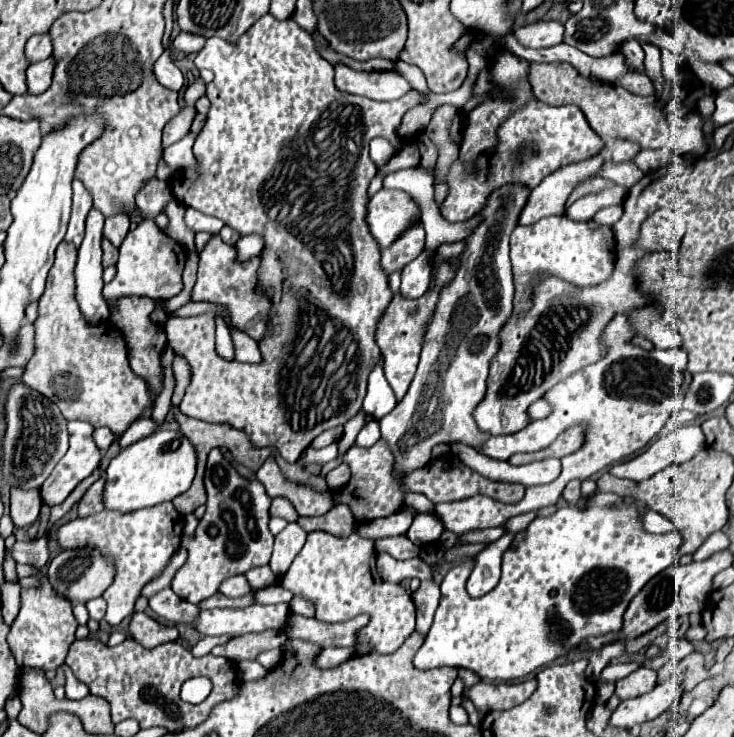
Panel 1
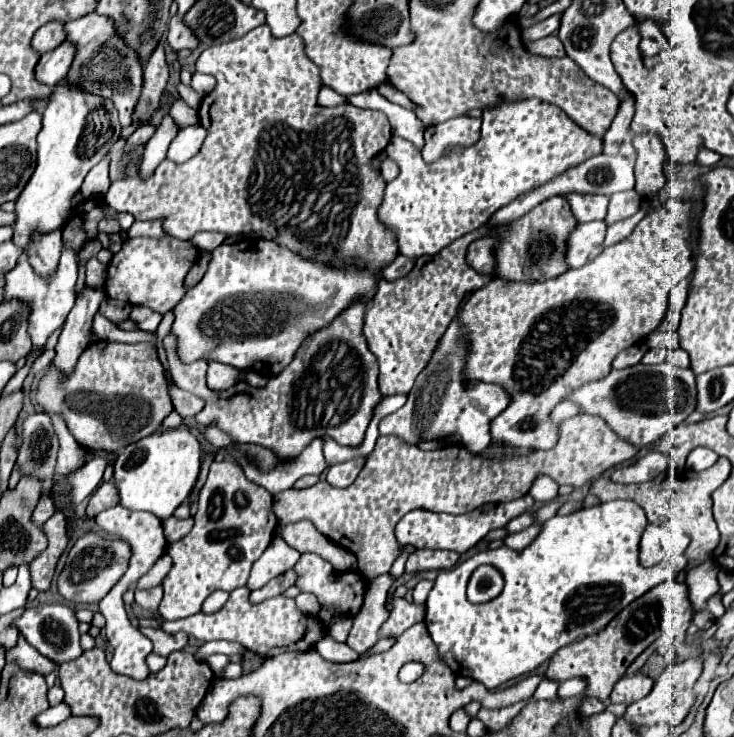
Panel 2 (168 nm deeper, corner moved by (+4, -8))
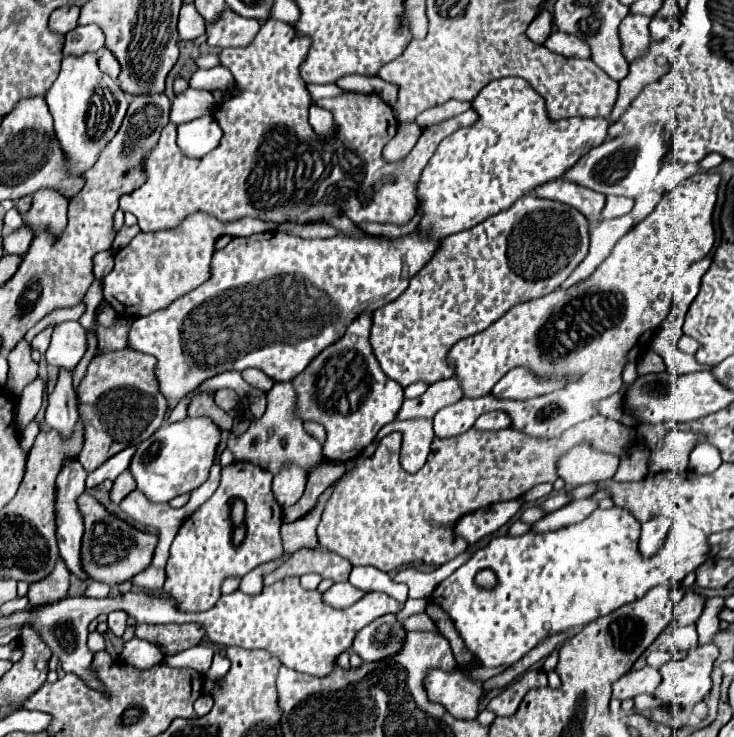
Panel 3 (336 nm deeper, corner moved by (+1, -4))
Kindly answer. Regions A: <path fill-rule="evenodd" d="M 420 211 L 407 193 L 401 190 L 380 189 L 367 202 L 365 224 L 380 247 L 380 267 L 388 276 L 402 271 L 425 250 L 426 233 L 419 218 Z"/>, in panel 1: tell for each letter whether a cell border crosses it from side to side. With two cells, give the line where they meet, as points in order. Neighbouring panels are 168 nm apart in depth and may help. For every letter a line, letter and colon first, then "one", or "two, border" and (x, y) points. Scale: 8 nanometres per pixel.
A: two, border (418, 218), (388, 246), (380, 248)

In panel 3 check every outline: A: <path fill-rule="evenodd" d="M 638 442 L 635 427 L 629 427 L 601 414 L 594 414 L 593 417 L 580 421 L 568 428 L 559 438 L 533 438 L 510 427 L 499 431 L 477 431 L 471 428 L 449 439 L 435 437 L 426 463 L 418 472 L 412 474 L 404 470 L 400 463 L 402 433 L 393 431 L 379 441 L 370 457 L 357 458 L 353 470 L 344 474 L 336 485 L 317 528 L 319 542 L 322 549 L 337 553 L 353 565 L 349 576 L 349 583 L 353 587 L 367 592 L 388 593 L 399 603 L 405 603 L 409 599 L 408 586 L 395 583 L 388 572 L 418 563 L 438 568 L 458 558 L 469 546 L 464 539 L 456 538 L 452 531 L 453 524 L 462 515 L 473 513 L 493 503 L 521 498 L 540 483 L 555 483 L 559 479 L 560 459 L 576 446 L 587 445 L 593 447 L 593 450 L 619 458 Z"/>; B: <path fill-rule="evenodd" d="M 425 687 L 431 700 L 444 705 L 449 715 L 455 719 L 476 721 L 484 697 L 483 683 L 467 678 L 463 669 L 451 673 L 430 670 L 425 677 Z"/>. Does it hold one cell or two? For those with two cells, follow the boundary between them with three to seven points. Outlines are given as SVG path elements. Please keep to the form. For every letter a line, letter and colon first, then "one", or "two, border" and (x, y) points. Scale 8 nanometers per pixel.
A: two, border (353, 566), (370, 564), (387, 572)
B: one

